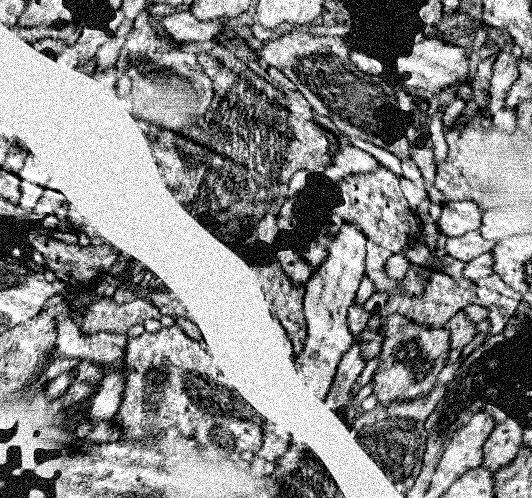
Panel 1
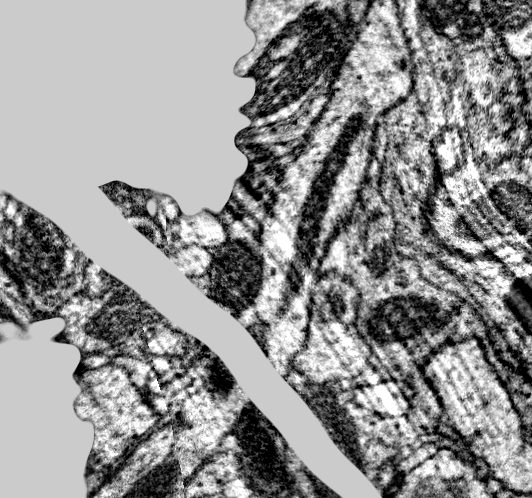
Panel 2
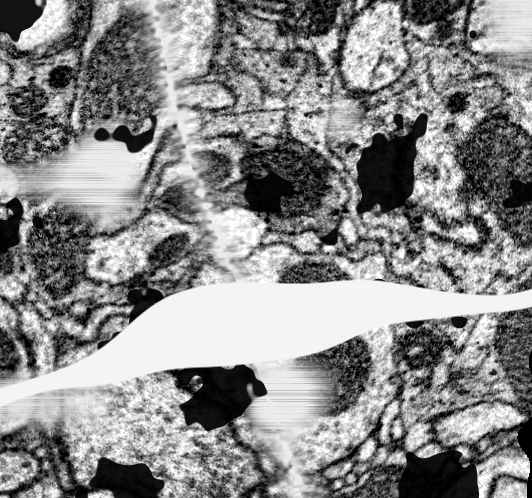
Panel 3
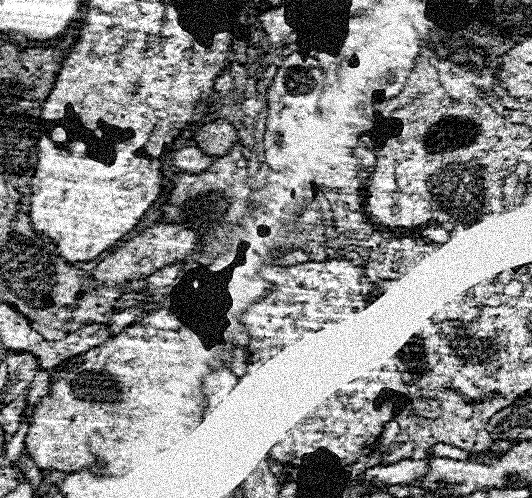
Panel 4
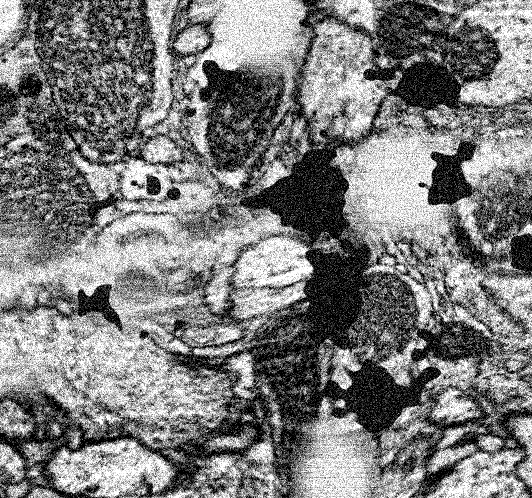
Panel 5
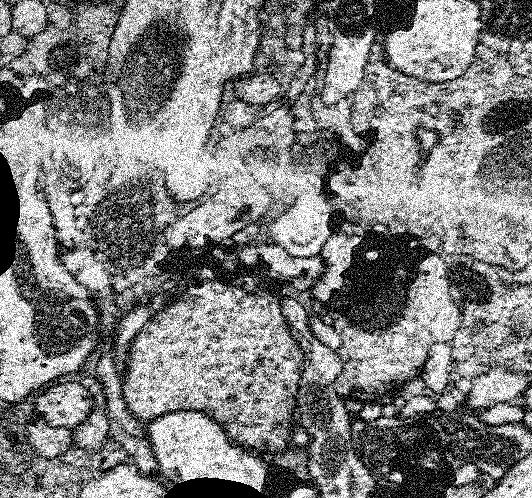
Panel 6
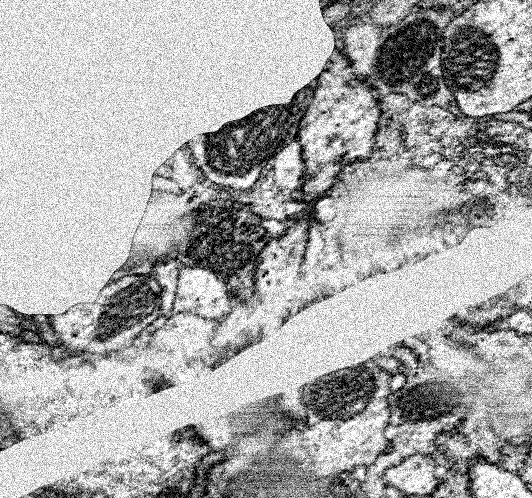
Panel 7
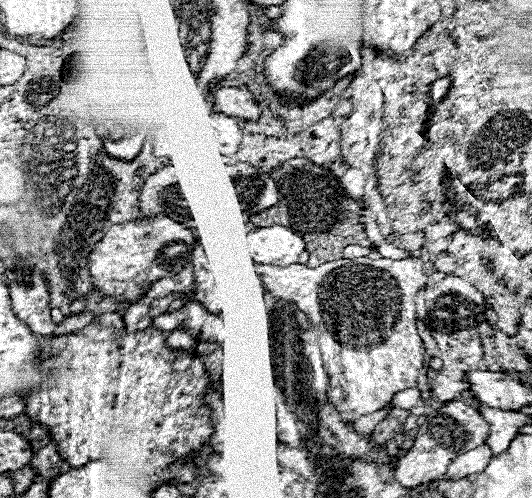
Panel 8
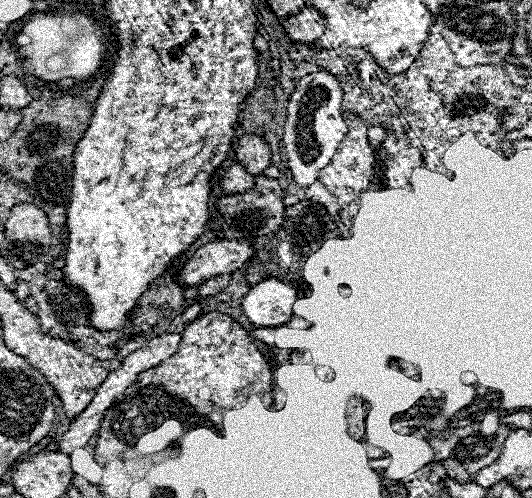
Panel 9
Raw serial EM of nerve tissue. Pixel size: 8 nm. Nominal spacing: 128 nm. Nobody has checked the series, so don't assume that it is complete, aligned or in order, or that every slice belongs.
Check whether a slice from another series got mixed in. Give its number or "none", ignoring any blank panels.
1

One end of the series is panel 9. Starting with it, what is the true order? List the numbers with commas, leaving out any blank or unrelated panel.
9, 4, 6, 3, 8, 5, 7, 2

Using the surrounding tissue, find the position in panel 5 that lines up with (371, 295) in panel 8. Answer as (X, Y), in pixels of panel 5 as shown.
(394, 310)

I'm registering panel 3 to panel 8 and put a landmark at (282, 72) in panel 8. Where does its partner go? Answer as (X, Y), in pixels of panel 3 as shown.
(239, 68)

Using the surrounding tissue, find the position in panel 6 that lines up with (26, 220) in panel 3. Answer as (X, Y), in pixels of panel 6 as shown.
(93, 195)

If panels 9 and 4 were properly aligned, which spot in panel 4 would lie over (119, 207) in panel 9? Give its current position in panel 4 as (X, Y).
(81, 173)

